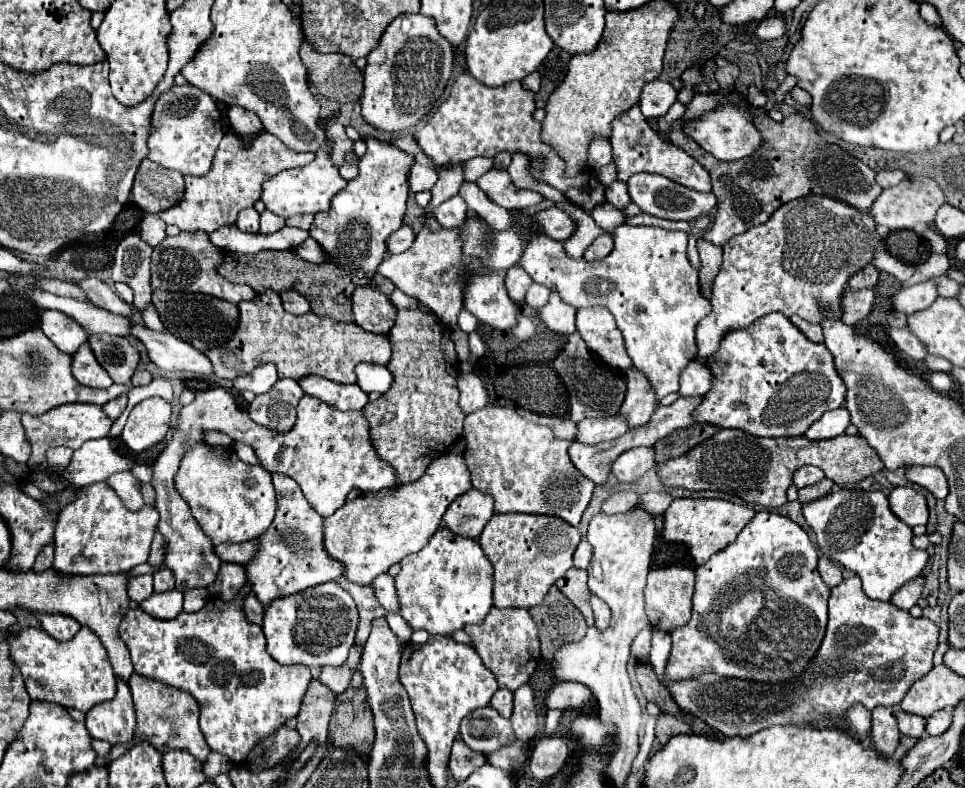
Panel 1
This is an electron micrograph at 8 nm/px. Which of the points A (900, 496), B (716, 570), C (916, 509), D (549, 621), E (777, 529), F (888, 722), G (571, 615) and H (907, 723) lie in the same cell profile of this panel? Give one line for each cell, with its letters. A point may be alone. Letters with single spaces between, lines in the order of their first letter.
A C
B E
D G
F
H

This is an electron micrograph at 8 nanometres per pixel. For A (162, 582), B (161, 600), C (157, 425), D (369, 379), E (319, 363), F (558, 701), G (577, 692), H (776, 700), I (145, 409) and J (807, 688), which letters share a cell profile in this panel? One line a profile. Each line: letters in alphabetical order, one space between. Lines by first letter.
A
B
C I
D
E
F G
H J

